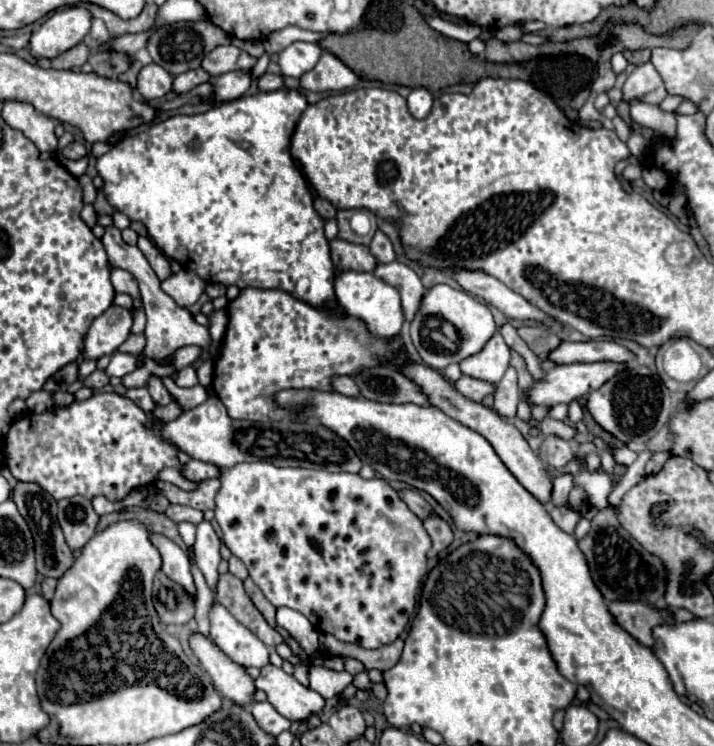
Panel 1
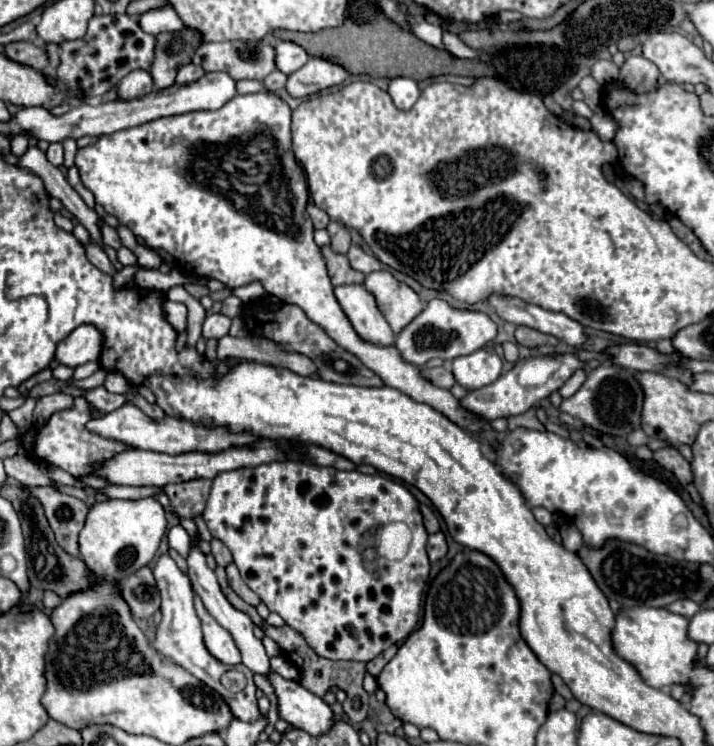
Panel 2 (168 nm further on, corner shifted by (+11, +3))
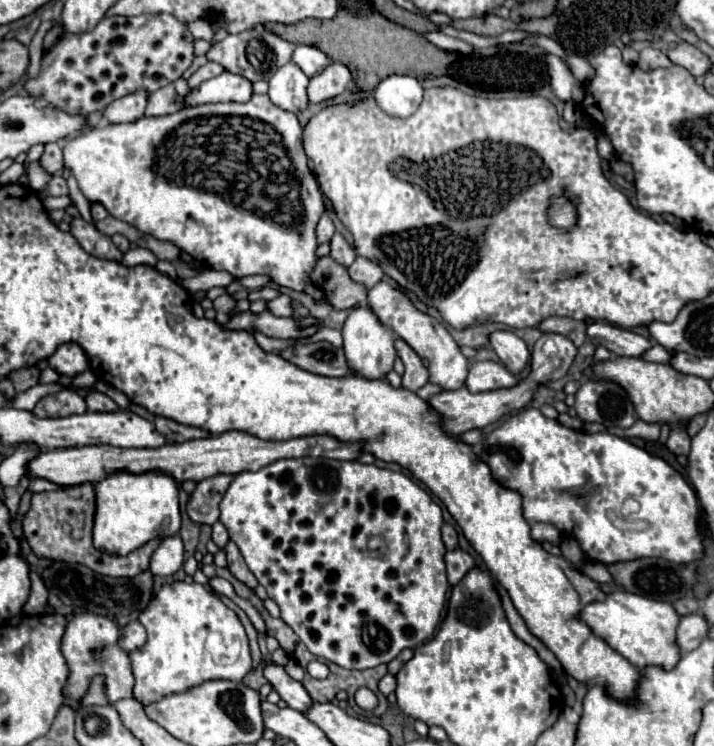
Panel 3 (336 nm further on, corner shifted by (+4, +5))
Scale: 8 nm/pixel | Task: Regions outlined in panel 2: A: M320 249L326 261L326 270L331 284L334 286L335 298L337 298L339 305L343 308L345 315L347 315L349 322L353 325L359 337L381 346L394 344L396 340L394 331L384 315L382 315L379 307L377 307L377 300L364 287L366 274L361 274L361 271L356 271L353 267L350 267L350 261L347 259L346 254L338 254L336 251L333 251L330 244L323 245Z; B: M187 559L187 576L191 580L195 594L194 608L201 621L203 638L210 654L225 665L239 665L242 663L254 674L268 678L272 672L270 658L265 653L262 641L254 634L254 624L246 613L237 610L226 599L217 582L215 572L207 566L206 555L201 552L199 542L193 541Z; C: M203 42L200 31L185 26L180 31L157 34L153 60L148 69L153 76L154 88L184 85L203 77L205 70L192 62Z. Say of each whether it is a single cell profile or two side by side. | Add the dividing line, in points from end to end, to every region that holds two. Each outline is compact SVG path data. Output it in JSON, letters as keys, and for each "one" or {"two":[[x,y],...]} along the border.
{"A":{"two":[[363,284],[355,282],[340,284],[334,287]]},"B":{"two":[[196,596],[199,597],[204,608],[230,634],[240,652],[242,662]]},"C":{"two":[[191,62],[178,69],[174,79],[175,83]]}}

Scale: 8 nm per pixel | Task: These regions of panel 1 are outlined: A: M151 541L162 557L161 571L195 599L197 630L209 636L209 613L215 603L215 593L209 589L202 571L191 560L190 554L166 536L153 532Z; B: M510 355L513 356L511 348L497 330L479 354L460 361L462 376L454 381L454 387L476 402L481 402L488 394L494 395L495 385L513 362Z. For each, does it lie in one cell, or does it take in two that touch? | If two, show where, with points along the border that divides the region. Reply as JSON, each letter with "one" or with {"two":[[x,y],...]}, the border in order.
{"A":{"two":[[191,560],[190,573],[196,589],[194,598]]},"B":{"two":[[462,375],[483,379],[494,385]]}}

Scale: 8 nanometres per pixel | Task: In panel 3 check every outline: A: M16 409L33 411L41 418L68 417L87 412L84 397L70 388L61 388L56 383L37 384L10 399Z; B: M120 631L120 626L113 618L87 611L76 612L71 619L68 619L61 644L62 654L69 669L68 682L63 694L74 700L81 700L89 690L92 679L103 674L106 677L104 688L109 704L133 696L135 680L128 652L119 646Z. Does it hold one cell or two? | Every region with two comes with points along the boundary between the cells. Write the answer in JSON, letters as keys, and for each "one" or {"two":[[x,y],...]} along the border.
{"A":{"two":[[60,387],[55,392],[46,394],[33,407],[33,410]]},"B":"one"}

